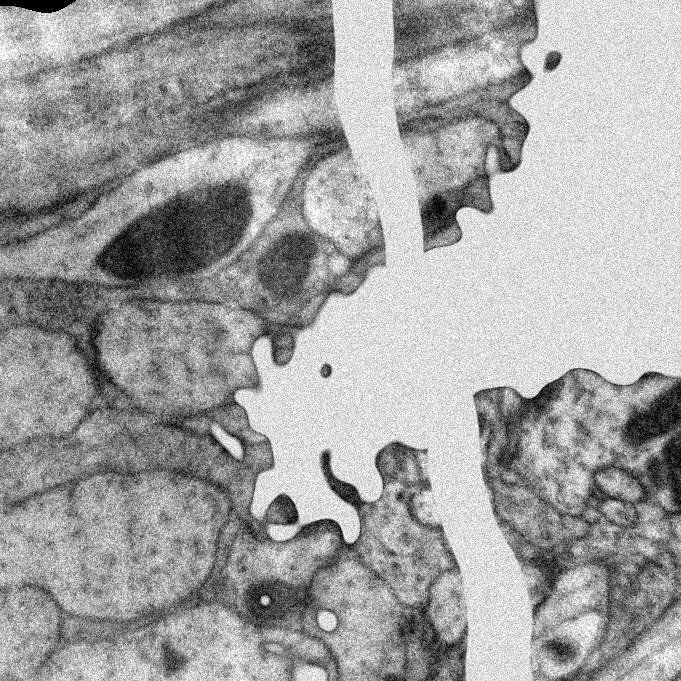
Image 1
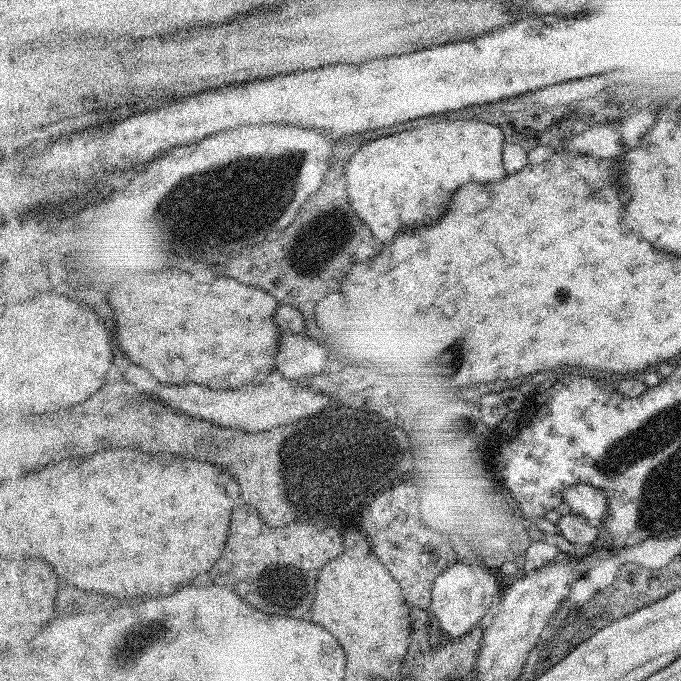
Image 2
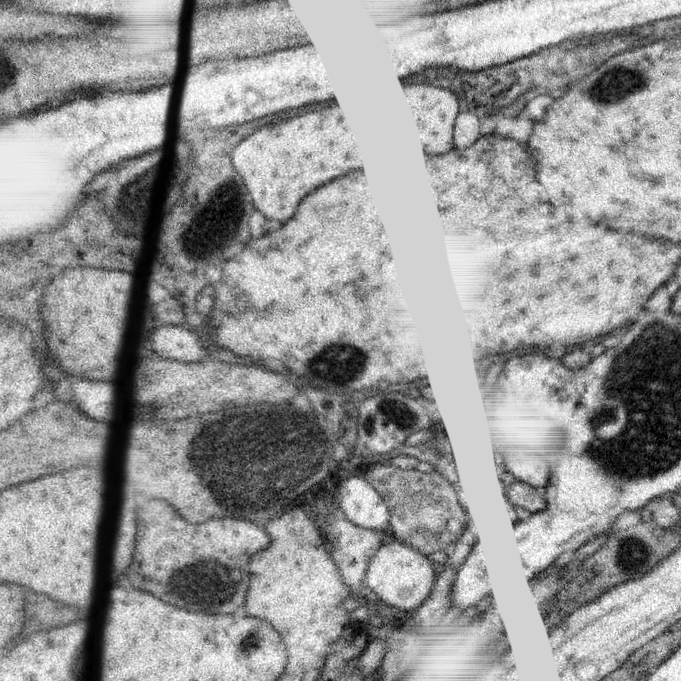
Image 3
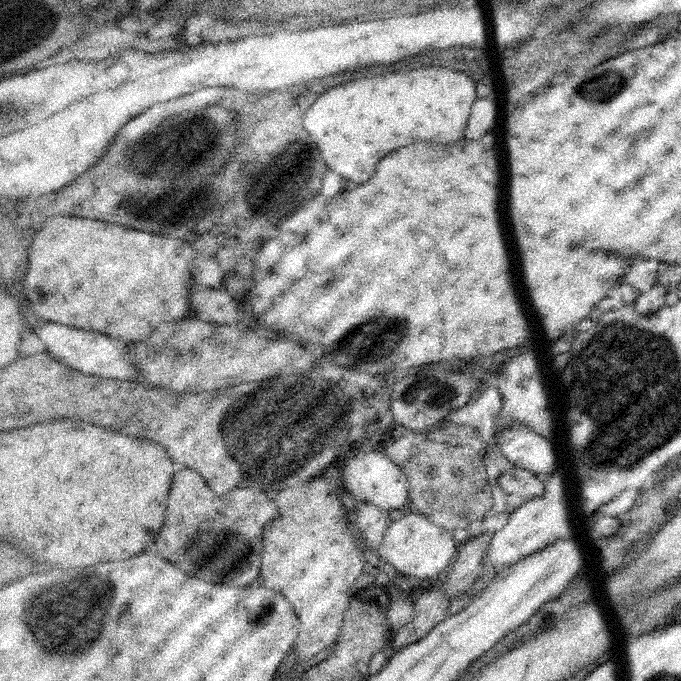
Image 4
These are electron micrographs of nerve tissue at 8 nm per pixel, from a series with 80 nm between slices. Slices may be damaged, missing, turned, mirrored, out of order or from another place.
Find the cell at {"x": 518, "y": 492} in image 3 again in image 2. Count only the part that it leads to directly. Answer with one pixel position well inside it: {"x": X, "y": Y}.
{"x": 579, "y": 529}

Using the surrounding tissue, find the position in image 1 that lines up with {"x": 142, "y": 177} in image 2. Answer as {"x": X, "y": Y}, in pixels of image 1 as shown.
{"x": 102, "y": 206}

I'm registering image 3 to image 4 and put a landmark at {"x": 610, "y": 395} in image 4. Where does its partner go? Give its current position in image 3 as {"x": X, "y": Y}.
{"x": 648, "y": 390}

